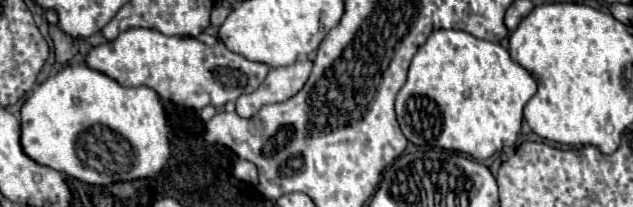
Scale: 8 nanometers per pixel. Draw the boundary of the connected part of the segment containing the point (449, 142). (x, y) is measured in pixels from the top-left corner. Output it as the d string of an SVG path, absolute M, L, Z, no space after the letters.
M438 29L418 49L410 63L408 81L396 97L396 115L402 133L414 145L430 145L468 153L480 161L516 143L524 119L524 105L532 99L534 93L534 77L522 65L512 61L510 53L500 43L476 39L466 31Z

